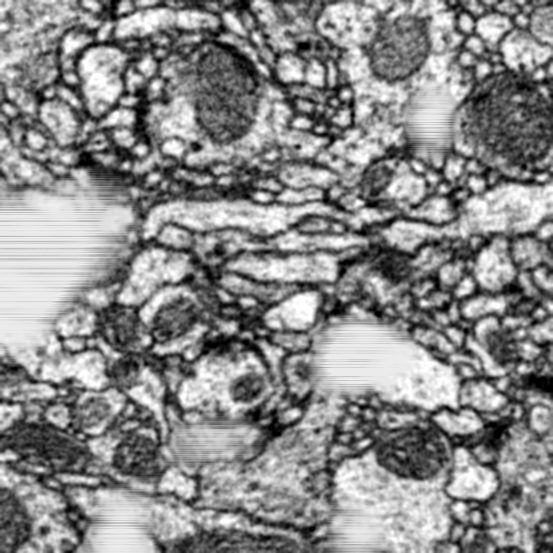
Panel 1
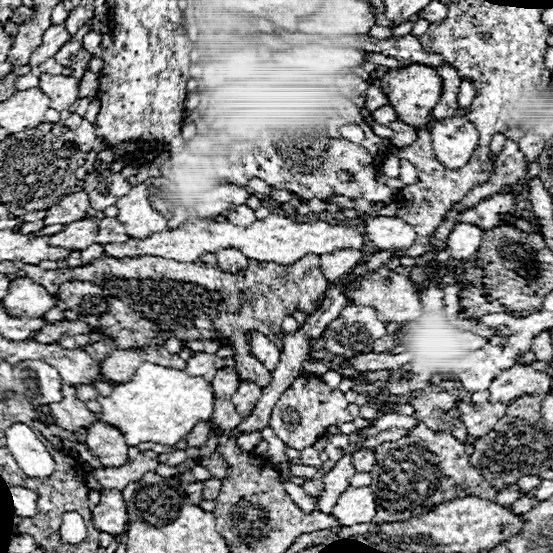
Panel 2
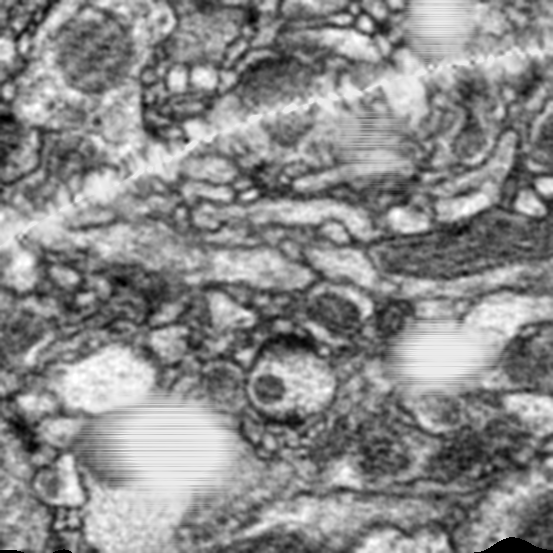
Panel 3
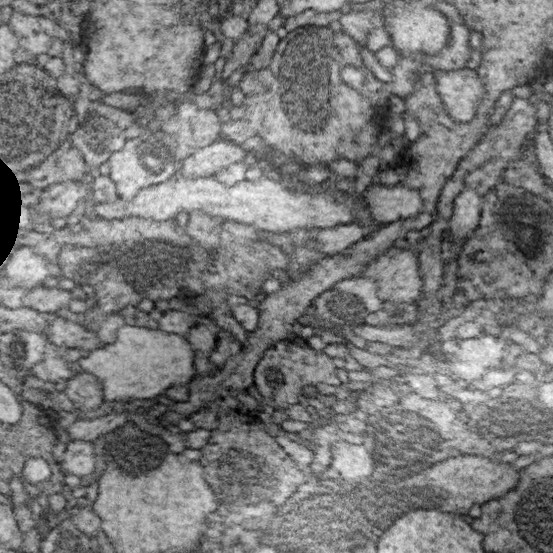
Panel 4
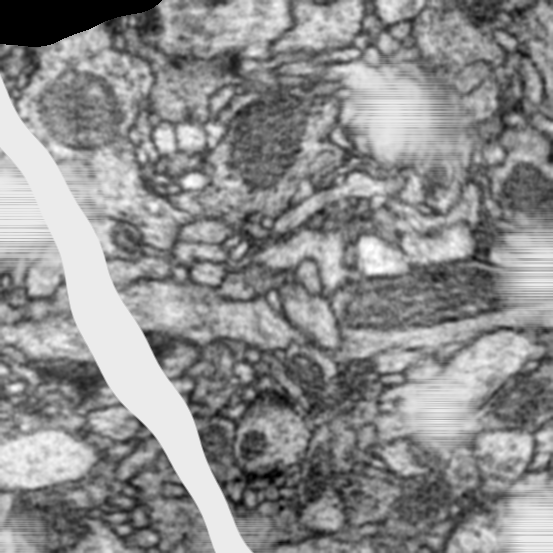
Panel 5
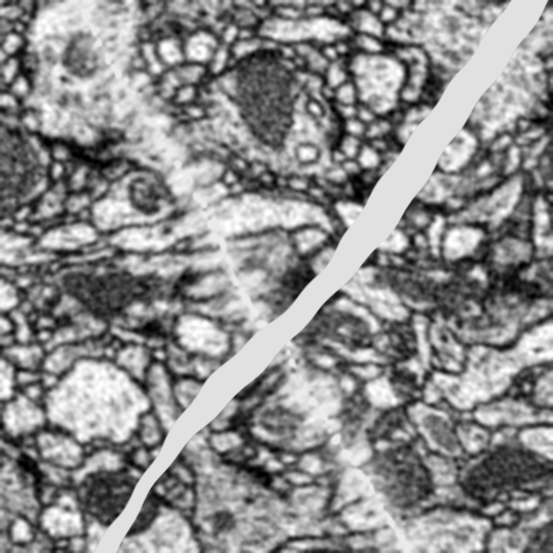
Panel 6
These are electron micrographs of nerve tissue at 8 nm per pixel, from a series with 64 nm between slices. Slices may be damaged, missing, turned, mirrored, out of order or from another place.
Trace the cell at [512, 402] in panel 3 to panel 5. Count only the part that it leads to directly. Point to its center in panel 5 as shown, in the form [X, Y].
[506, 457]

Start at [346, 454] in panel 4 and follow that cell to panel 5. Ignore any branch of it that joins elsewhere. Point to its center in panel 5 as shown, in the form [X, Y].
[327, 511]

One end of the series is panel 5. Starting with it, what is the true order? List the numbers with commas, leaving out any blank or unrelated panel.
5, 3, 1, 6, 2, 4

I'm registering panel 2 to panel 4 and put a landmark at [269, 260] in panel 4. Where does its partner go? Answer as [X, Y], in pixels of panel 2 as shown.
[285, 295]

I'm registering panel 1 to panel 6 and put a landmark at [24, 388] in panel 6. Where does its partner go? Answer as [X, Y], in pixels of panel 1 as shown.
[471, 368]

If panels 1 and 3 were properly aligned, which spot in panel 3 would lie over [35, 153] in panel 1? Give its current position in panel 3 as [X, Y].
[473, 158]

